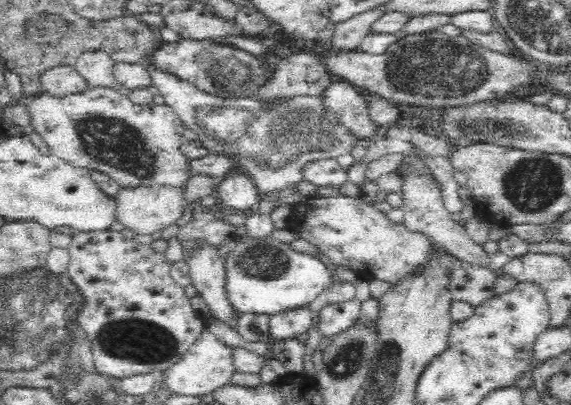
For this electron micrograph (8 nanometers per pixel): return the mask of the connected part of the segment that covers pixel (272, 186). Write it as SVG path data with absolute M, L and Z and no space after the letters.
M149 68L153 85L159 89L164 102L176 111L177 116L199 136L203 148L213 155L225 155L235 172L246 174L252 181L259 195L271 192L283 192L294 188L302 180L306 180L304 168L310 162L319 159L336 159L349 154L353 146L357 146L359 138L340 121L336 111L331 110L324 95L321 94L273 94L273 98L263 98L261 93L253 92L245 96L229 96L223 98L209 94L194 84L182 81L179 77L162 73Z

